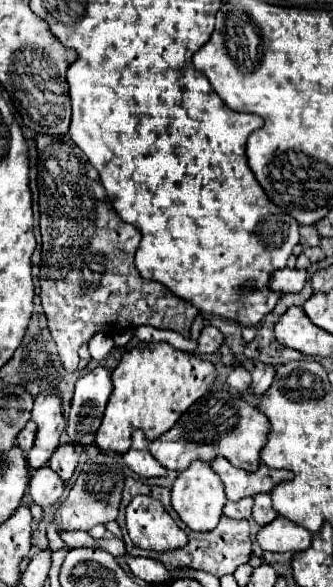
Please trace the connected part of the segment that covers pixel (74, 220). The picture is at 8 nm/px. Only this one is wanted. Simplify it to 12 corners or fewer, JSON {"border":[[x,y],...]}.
{"border":[[36,138],[40,302],[64,370],[96,332],[190,336],[72,142]]}

